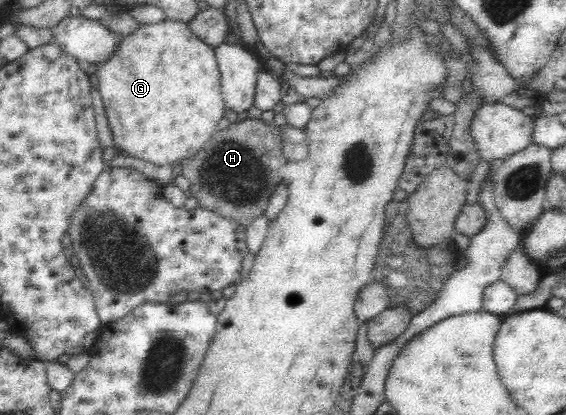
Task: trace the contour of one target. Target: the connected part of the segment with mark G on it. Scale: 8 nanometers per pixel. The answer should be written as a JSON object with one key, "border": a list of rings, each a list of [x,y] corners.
{"border":[[[166,19],[162,20],[162,22],[156,22],[156,24],[141,24],[134,34],[124,37],[118,50],[107,61],[99,64],[96,75],[97,86],[99,87],[101,101],[105,108],[108,128],[111,130],[114,146],[122,154],[130,156],[130,158],[138,158],[138,160],[150,162],[154,166],[173,165],[176,162],[180,163],[184,158],[196,157],[196,154],[212,138],[212,134],[218,130],[218,121],[225,116],[225,102],[221,93],[221,80],[213,47],[208,46],[202,39],[196,38],[185,22]]]}

